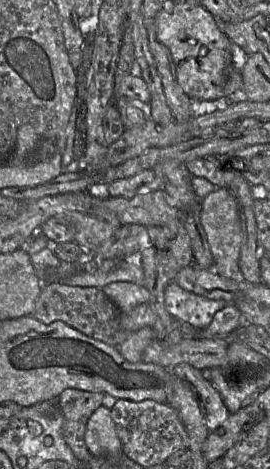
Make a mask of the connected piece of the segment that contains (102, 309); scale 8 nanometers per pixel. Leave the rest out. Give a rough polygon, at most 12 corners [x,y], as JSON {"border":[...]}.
{"border":[[43,284],[31,316],[117,347],[146,326],[147,303],[122,311],[99,288]]}

